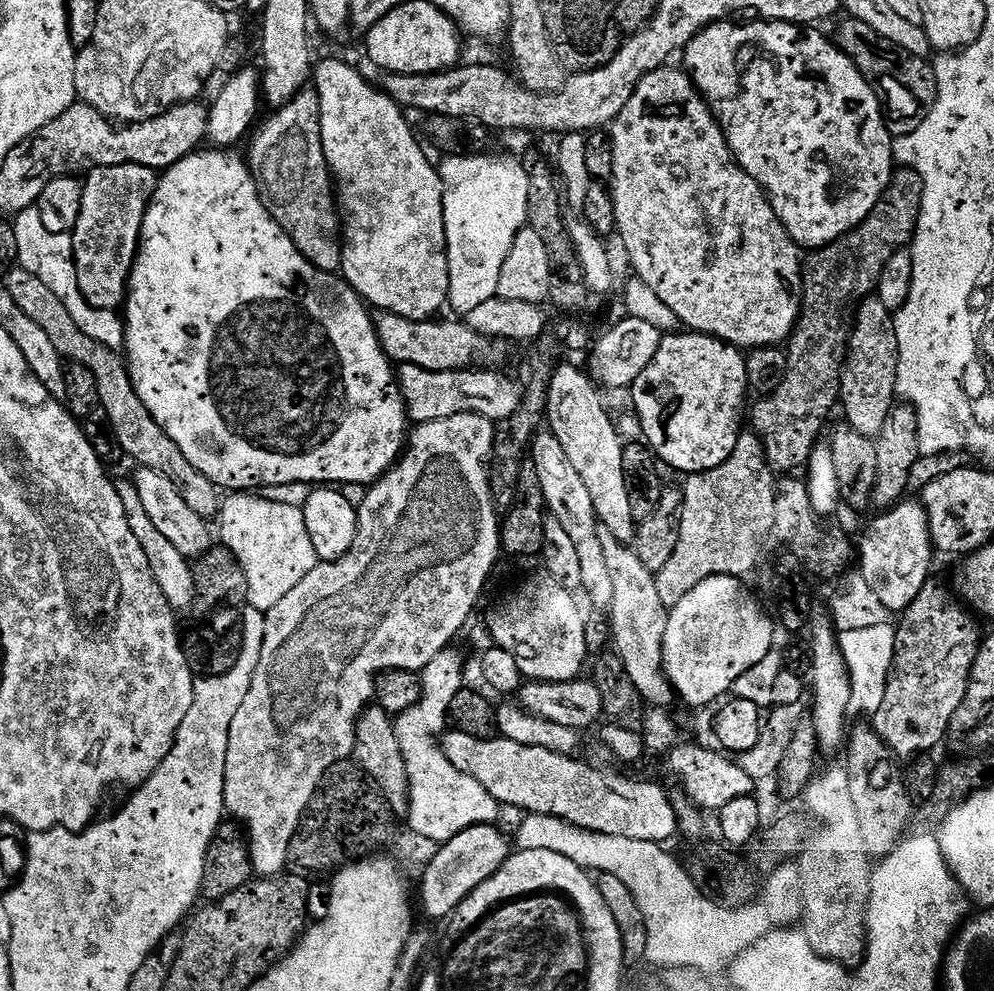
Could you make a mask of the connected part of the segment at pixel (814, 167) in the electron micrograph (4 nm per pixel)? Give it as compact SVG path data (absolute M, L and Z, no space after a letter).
M770 20L767 22L755 22L756 24L732 24L736 22L717 22L703 28L698 35L688 43L688 47L682 53L684 59L683 67L697 91L708 101L708 106L720 123L720 129L724 131L724 137L728 140L728 149L732 151L733 157L740 164L750 178L762 186L767 194L772 208L776 211L777 218L782 226L790 234L790 238L804 250L815 250L825 248L830 242L839 240L848 232L853 232L874 210L874 206L882 198L882 194L892 181L894 171L894 157L892 146L894 138L888 133L888 125L884 123L884 110L881 108L874 90L862 78L862 74L854 66L845 52L836 47L831 39L828 40L816 26L805 26L802 24L788 24L784 20Z

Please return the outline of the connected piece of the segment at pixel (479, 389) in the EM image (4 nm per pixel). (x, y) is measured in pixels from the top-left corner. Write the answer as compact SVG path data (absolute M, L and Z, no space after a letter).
M401 364L398 368L398 383L400 397L404 400L404 410L413 425L434 422L438 418L450 418L454 414L466 414L477 412L487 420L503 422L518 410L522 399L522 388L515 384L508 376L503 376L500 370L465 370L463 372L431 372L422 370L422 366L410 366Z

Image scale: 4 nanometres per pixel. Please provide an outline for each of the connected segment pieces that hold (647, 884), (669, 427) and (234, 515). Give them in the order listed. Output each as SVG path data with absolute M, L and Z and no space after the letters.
M557 816L523 817L520 829L514 836L519 851L554 850L562 858L570 858L579 868L593 873L614 874L626 882L630 894L646 918L646 950L644 960L658 968L697 968L699 972L713 974L719 968L727 969L733 960L754 942L773 931L770 917L764 905L753 902L743 908L723 908L713 900L707 900L698 886L688 877L687 867L667 852L667 847L654 842L642 842L634 838L603 836L601 832L587 832L559 820Z
M691 330L668 334L661 339L658 354L650 358L650 366L638 374L630 389L632 404L644 431L643 439L661 465L669 464L676 472L691 474L714 470L730 458L742 431L740 415L746 412L744 395L750 392L744 358L745 353L736 345L726 344L717 336L706 336Z
M232 494L223 501L218 513L219 520L219 539L220 536L224 539L221 540L223 547L232 551L232 557L244 571L248 583L247 603L262 613L266 614L274 606L278 606L278 602L282 602L282 598L286 598L286 594L290 594L290 590L294 590L294 586L298 586L298 582L302 582L302 578L306 578L306 574L310 574L310 570L317 566L314 542L310 542L310 530L306 530L303 508L282 506L282 502L270 502L260 494Z

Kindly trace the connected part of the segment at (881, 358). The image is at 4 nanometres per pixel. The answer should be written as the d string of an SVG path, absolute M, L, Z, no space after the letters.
M869 298L860 301L858 307L854 312L854 323L850 328L850 335L848 337L848 355L844 357L844 370L840 374L840 399L839 403L844 404L844 416L843 419L850 426L854 426L854 430L858 430L858 434L863 436L877 437L883 428L883 423L886 422L886 418L890 416L894 405L897 403L898 395L896 393L896 375L898 374L898 334L896 333L896 321L894 319L893 309L882 306L882 302L879 298Z

